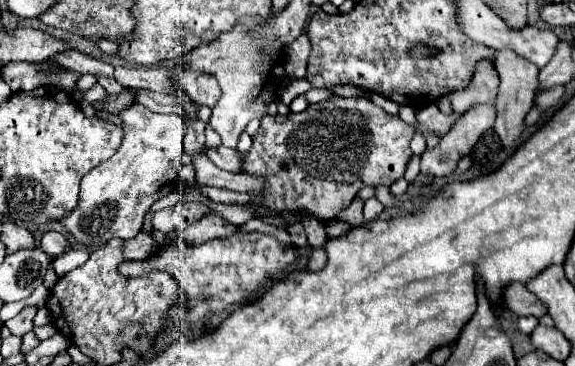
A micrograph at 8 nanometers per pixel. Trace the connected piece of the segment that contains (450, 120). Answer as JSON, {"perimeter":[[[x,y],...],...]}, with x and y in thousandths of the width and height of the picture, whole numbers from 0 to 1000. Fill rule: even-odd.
{"perimeter":[[[753,281],[753,287],[743,287],[743,292],[736,292],[736,298],[725,303],[725,331],[729,331],[729,352],[725,352],[725,358],[729,358],[732,369],[739,369],[739,358],[753,352],[753,358],[760,358],[760,369],[774,369],[798,320],[802,320],[798,309],[770,314],[770,309],[760,298],[760,287]]]}

